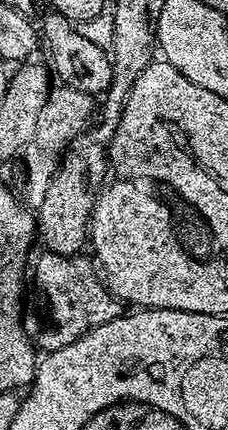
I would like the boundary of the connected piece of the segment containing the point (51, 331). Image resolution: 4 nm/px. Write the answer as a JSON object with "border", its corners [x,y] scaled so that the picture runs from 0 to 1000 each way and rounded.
{"border":[[[184,581],[175,591],[136,612],[136,658],[145,649],[145,677],[162,684],[167,709],[180,712],[154,798],[184,819],[276,812],[276,802],[346,793],[346,784],[364,784],[399,765],[469,756],[469,747],[518,742],[535,733],[531,698],[465,672],[461,651],[404,600],[368,591],[246,593],[237,584],[202,581]]]}

